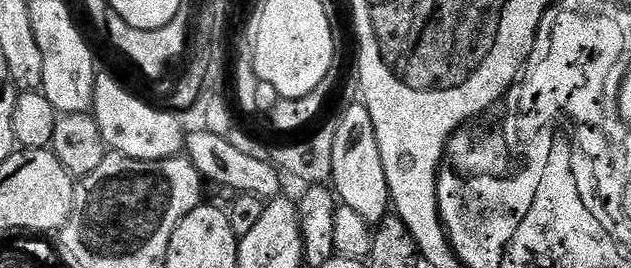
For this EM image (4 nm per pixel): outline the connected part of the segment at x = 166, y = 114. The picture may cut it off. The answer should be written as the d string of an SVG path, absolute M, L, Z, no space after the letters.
M111 75L95 76L93 114L101 125L101 137L114 154L133 157L137 161L174 159L184 150L185 130L179 124L180 116L170 110L158 111L143 99L130 95Z

